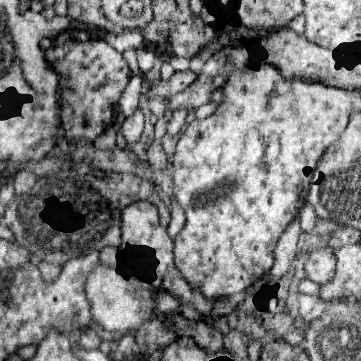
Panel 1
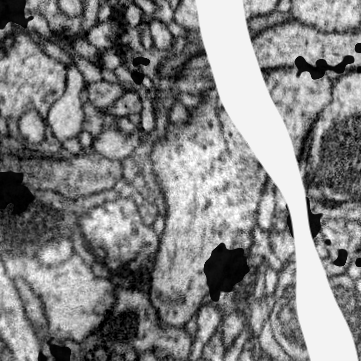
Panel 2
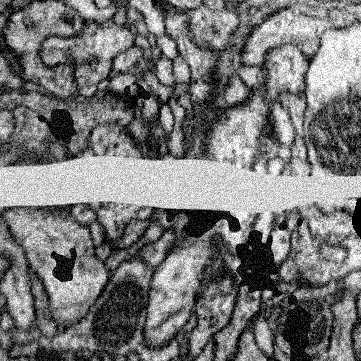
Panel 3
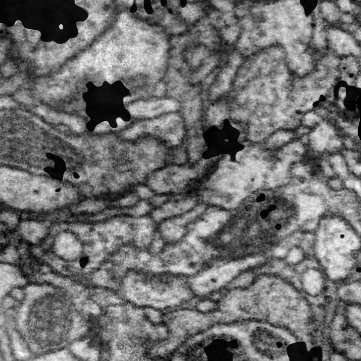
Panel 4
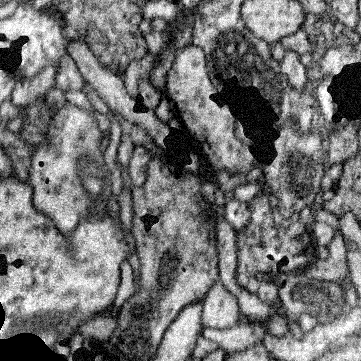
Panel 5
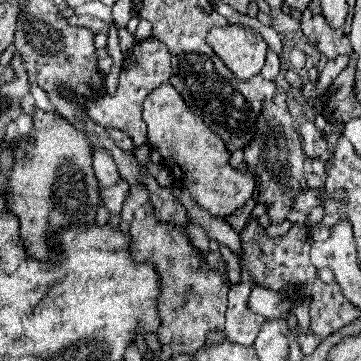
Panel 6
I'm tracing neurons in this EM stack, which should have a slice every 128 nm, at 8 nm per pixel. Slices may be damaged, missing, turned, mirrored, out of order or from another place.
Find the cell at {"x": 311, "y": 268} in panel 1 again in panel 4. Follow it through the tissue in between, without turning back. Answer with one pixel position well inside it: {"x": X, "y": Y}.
{"x": 170, "y": 293}

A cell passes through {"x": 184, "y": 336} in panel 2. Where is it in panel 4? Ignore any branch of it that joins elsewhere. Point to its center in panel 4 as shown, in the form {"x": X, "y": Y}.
{"x": 100, "y": 165}

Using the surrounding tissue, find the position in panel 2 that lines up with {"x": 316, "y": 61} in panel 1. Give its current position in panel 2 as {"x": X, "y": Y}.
{"x": 300, "y": 40}

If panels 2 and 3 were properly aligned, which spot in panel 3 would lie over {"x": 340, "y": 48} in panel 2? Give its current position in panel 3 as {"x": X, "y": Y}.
{"x": 337, "y": 25}

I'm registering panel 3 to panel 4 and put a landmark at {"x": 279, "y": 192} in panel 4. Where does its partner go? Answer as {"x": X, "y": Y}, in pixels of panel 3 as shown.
{"x": 176, "y": 33}

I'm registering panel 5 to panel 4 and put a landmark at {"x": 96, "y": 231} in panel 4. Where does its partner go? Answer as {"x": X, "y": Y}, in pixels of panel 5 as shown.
{"x": 242, "y": 244}

